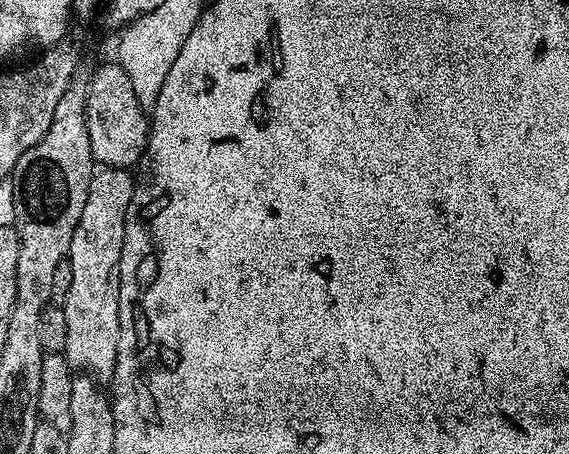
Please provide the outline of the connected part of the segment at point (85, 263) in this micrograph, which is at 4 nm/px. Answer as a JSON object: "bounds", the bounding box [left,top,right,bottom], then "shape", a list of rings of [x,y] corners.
{"bounds":[62,168,137,367],"shape":[[[100,168],[91,178],[89,195],[85,195],[85,208],[73,231],[73,243],[67,252],[72,282],[62,306],[65,315],[65,347],[62,355],[71,367],[111,367],[117,359],[117,343],[121,335],[117,270],[125,239],[125,215],[137,184],[136,178],[131,178],[131,175],[126,169]]]}

